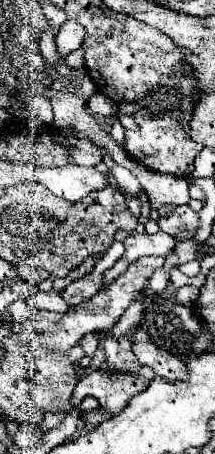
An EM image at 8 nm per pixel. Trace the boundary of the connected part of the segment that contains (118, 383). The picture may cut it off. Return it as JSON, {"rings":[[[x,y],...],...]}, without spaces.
{"rings":[[[140,366],[138,374],[108,376],[108,372],[94,370],[84,380],[80,380],[72,394],[72,404],[80,406],[84,396],[94,396],[106,412],[120,414],[128,400],[140,394],[154,378],[154,372],[148,366]]]}

